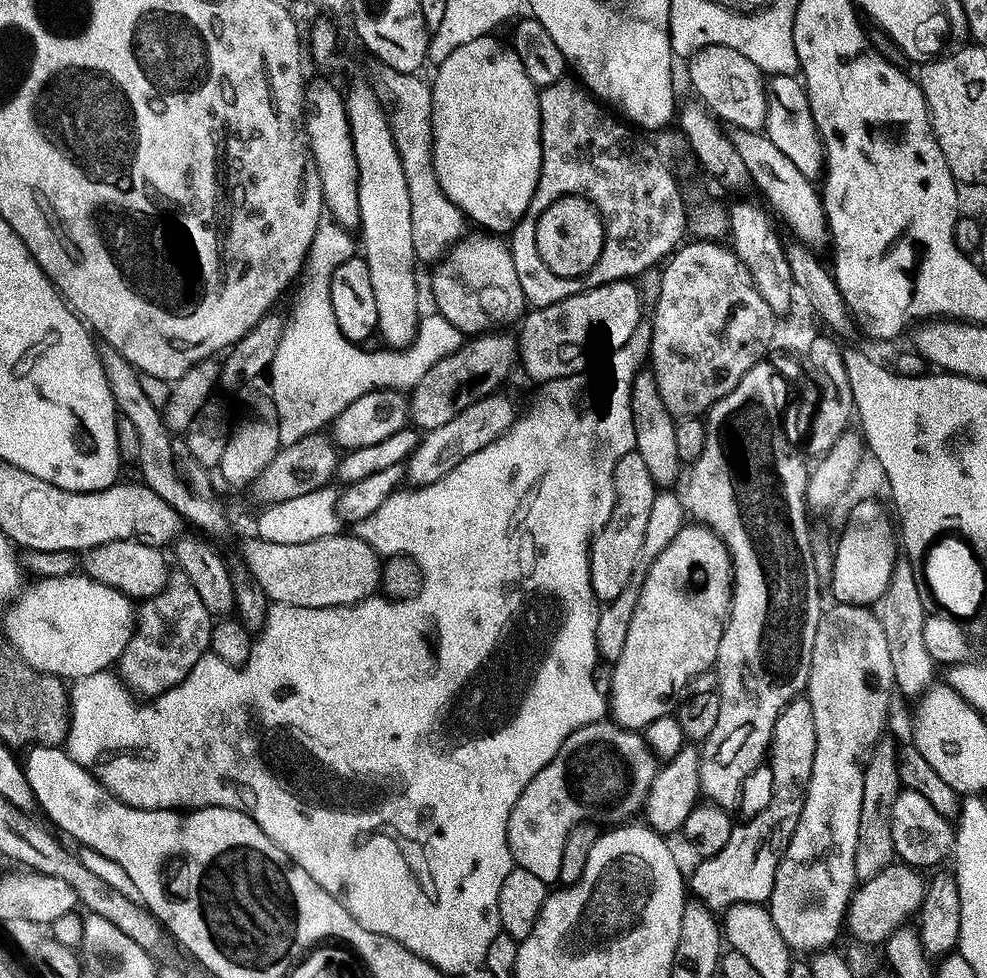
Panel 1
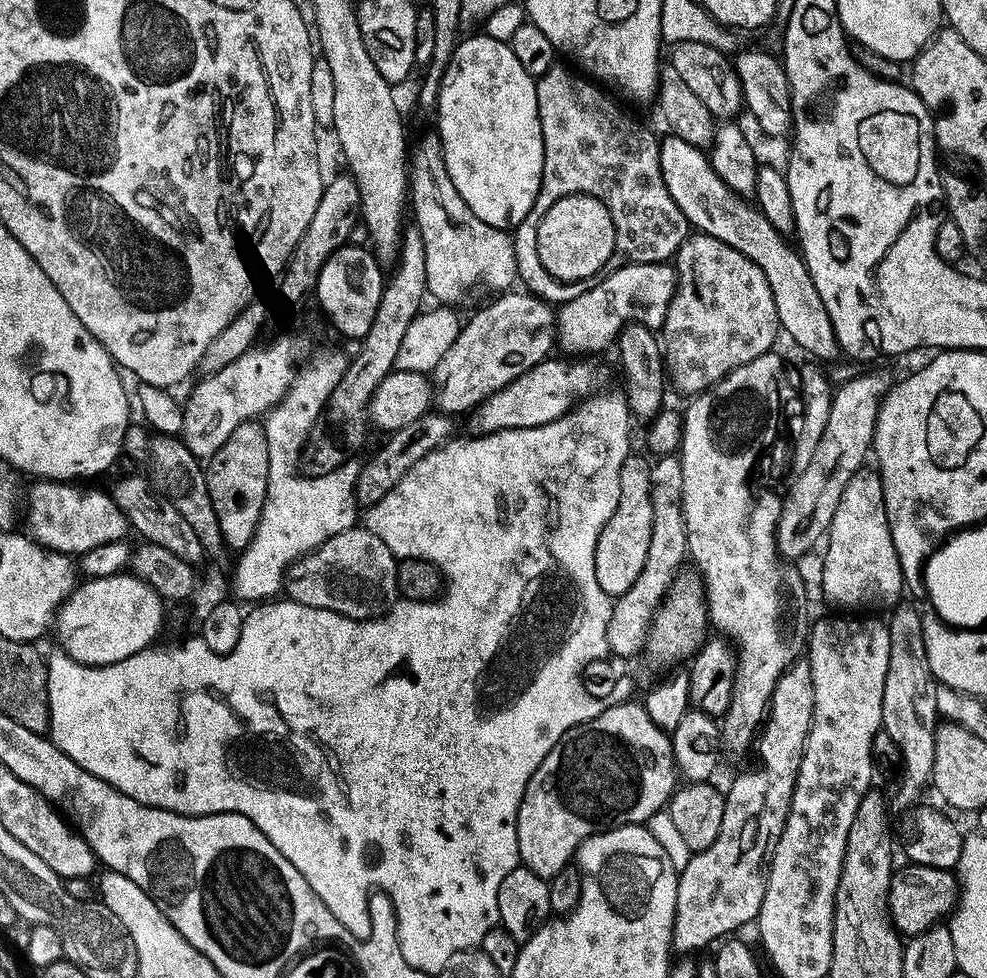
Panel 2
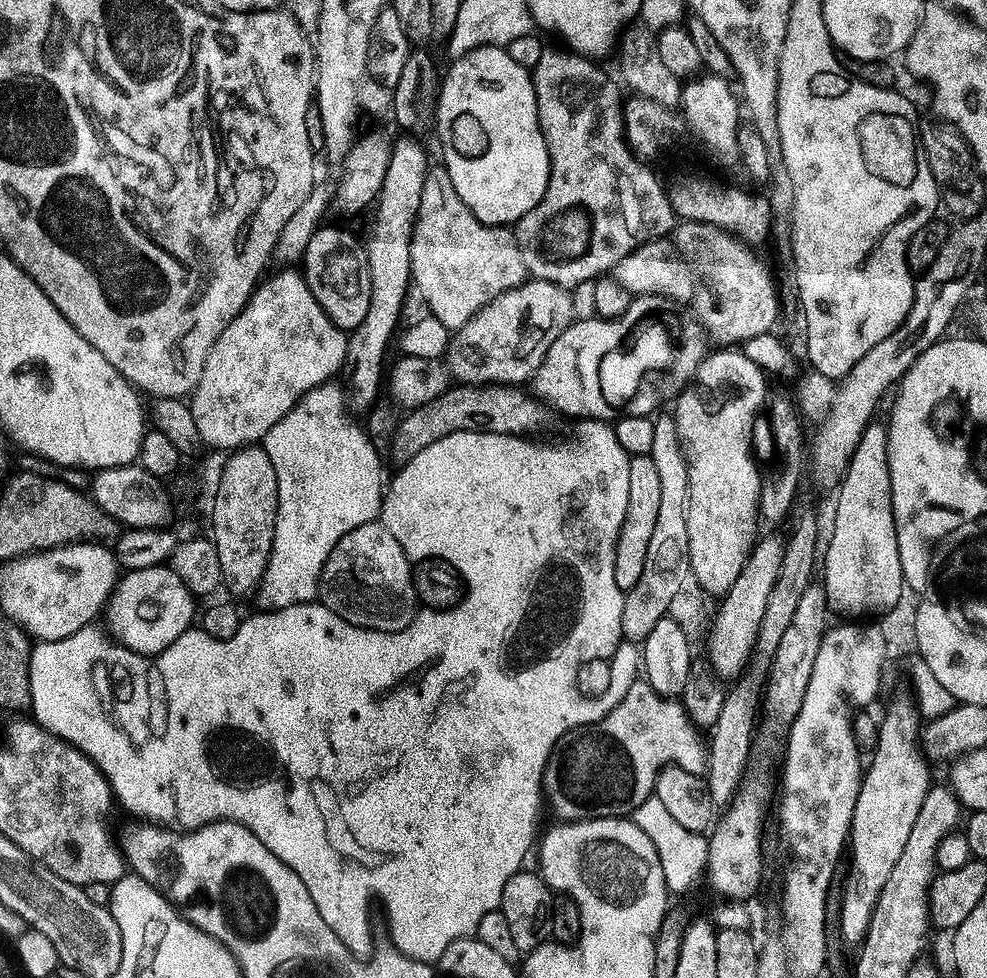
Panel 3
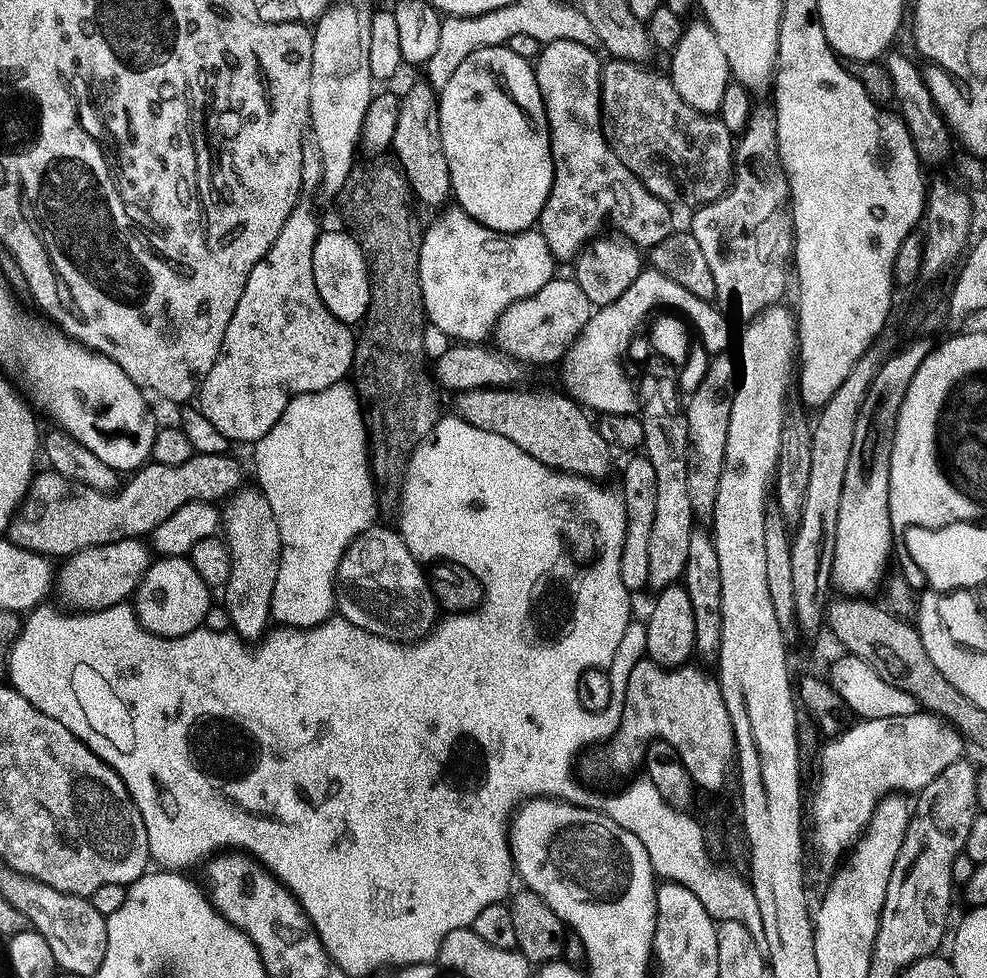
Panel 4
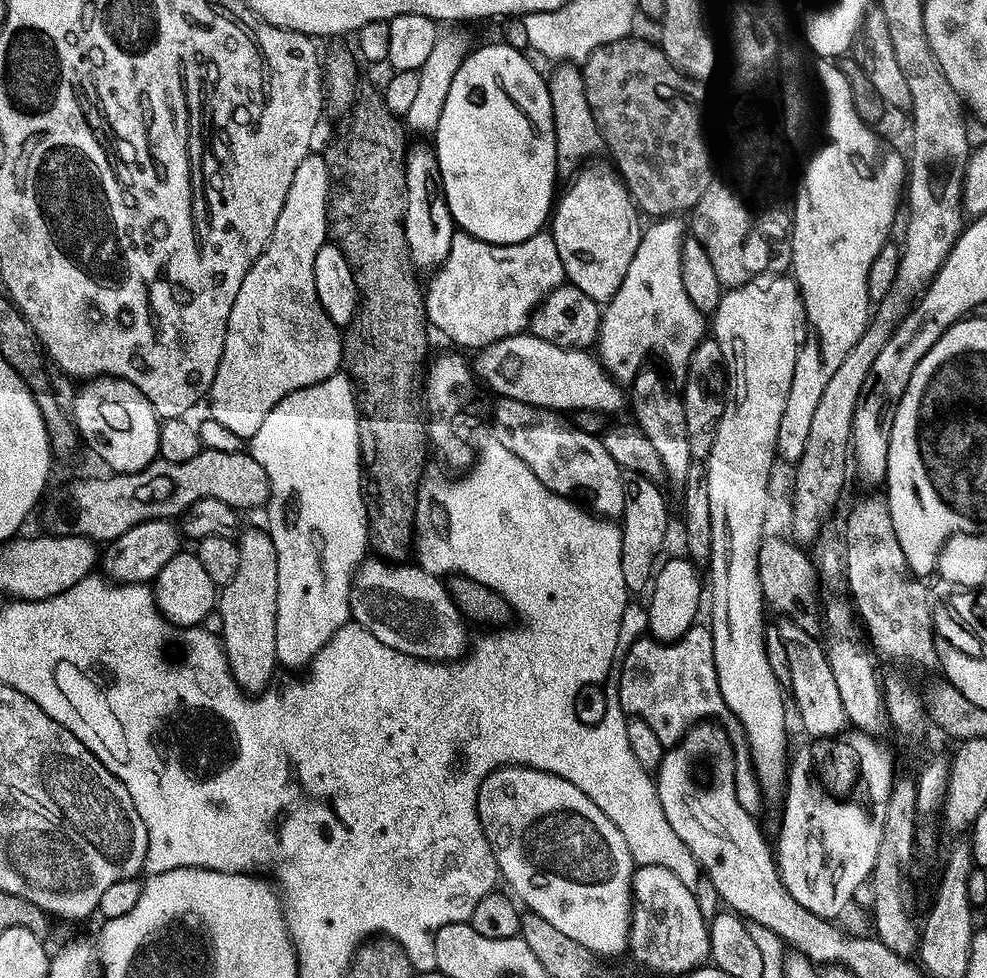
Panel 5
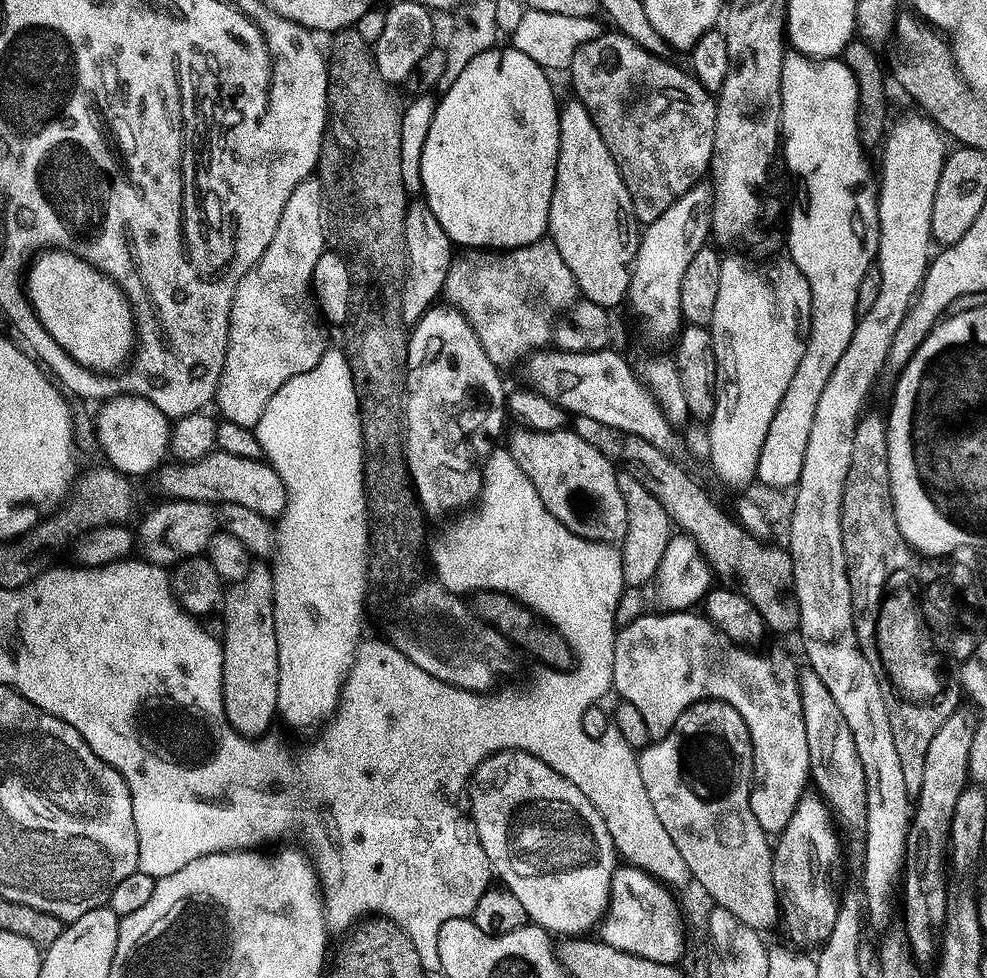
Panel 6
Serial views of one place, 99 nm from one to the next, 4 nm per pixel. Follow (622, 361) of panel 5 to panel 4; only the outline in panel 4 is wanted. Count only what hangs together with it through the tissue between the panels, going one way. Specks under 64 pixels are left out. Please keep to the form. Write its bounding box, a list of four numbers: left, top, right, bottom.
[562,269,728,415]

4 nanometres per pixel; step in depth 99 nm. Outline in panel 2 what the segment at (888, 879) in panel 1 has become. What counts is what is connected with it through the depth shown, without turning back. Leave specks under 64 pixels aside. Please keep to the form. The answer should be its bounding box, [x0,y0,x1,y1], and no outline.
[887,863,960,938]

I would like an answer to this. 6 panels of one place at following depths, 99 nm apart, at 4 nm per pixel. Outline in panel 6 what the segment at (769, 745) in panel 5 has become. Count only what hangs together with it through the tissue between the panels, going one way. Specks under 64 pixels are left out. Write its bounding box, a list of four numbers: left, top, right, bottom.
[707,255,813,488]

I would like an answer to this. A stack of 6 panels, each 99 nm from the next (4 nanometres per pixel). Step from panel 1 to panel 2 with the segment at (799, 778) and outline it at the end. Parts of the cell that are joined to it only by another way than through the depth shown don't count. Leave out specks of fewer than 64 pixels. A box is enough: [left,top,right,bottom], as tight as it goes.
[672,658,814,954]

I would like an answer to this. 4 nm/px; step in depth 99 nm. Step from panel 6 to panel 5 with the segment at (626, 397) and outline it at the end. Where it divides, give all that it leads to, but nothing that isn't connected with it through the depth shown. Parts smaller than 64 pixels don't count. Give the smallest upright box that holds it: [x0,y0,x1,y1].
[475,334,626,414]

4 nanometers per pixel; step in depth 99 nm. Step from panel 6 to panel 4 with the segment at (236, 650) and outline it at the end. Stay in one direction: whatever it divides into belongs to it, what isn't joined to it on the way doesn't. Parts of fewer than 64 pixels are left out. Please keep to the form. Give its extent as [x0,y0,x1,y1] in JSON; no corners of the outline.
[222,487,280,642]

